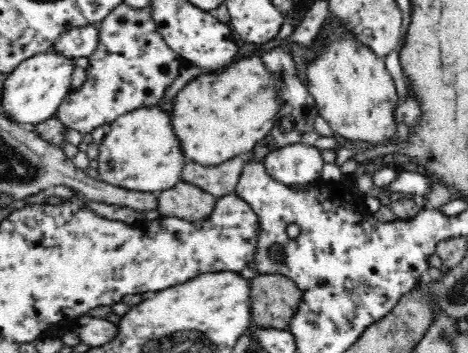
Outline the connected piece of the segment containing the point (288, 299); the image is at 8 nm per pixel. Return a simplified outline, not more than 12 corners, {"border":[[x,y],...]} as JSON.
{"border":[[282,274],[250,279],[252,324],[288,329],[302,290]]}

